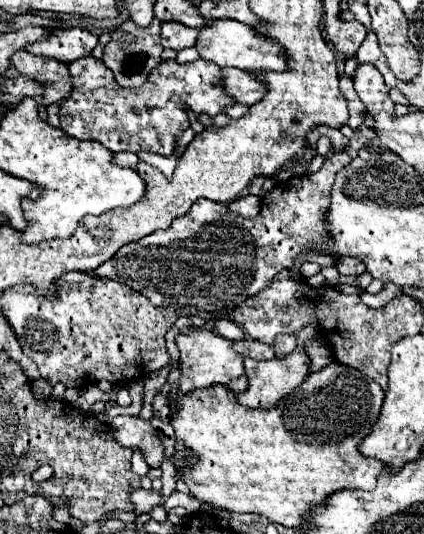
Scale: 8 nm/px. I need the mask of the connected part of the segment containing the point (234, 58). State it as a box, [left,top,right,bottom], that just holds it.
[197,19,287,73]

